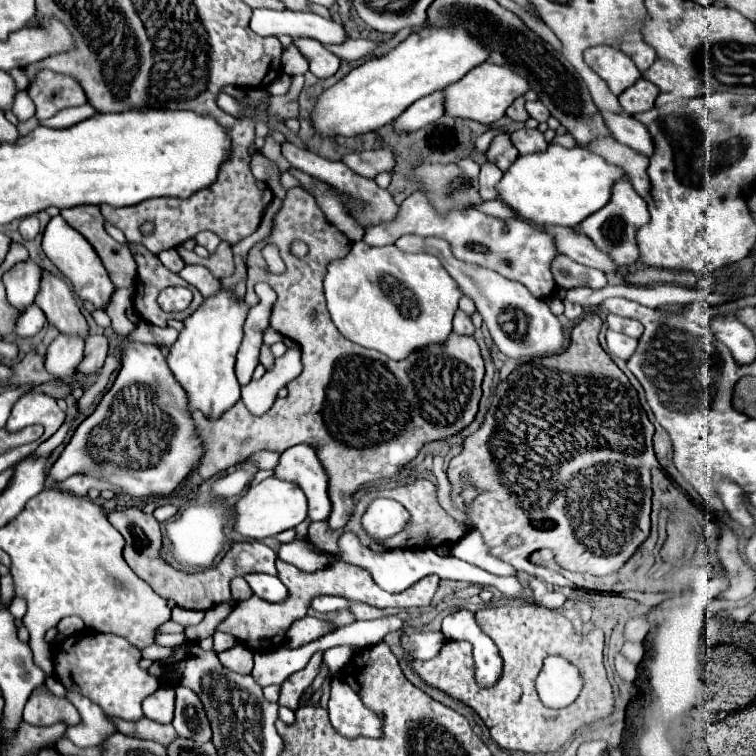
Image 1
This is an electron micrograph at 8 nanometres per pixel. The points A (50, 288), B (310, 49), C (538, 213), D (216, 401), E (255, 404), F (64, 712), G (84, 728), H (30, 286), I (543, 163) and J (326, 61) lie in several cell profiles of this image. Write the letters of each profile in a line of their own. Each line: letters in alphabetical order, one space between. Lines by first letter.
A
B J
C I
D
E
F
G
H

